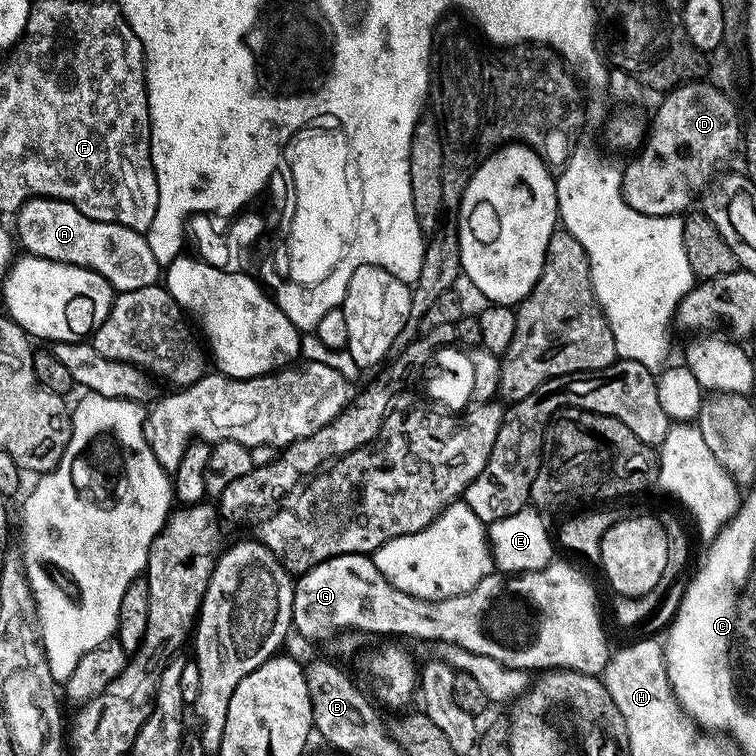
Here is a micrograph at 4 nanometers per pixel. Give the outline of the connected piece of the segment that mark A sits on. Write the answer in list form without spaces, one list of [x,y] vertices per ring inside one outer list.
[[[27,200],[15,213],[14,220],[15,239],[27,255],[94,270],[102,274],[116,292],[142,290],[142,286],[150,286],[161,279],[162,266],[158,258],[154,258],[154,250],[150,250],[145,233],[110,222],[98,222],[64,200]]]

